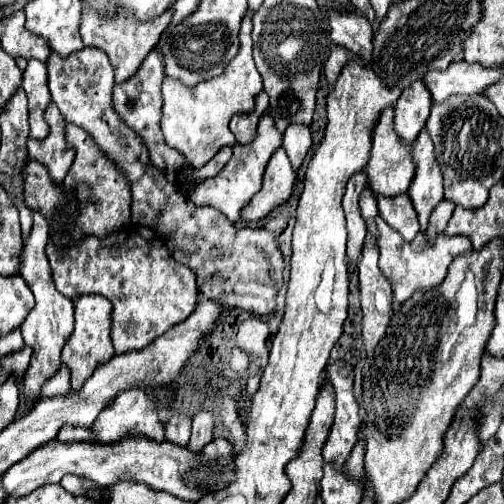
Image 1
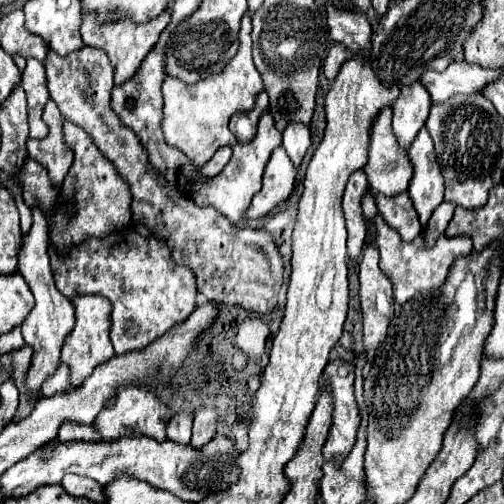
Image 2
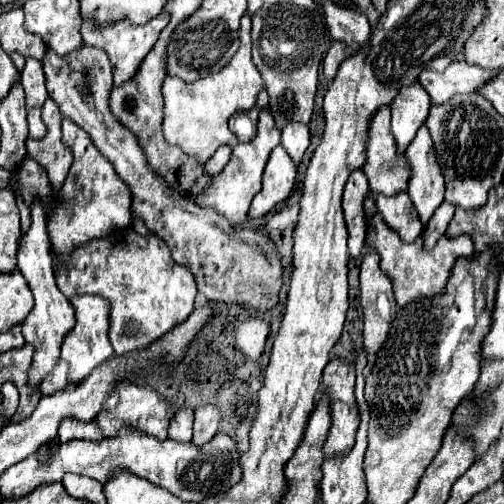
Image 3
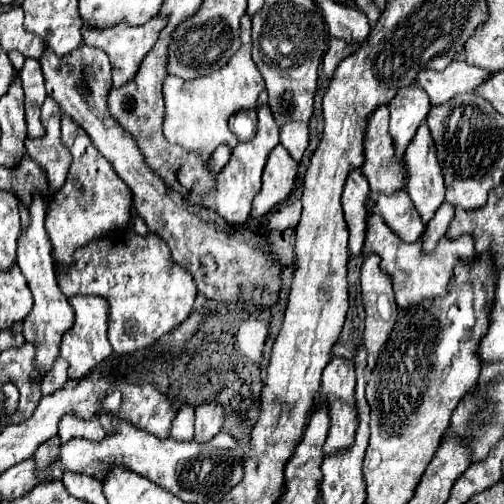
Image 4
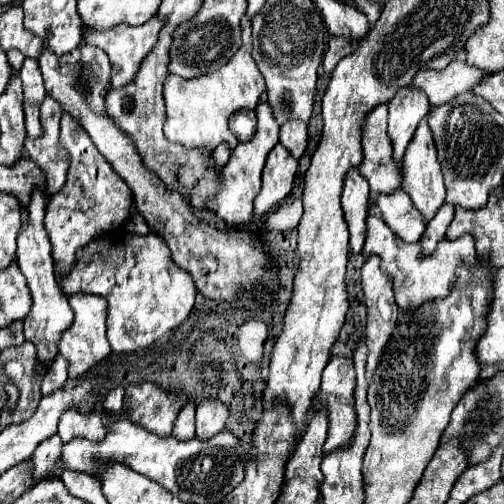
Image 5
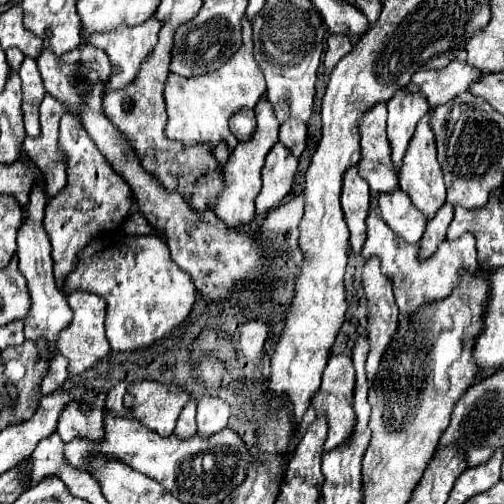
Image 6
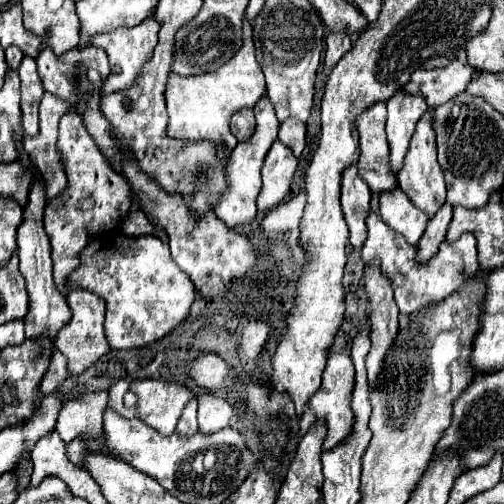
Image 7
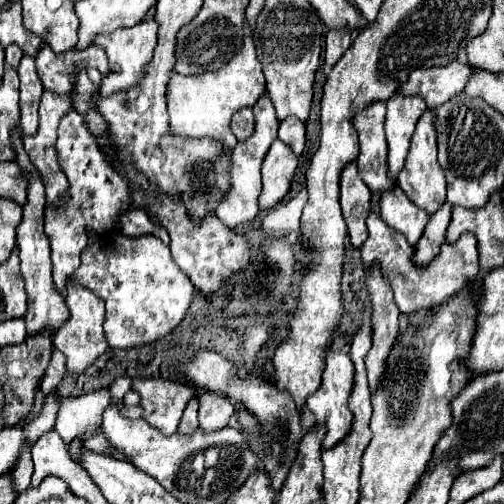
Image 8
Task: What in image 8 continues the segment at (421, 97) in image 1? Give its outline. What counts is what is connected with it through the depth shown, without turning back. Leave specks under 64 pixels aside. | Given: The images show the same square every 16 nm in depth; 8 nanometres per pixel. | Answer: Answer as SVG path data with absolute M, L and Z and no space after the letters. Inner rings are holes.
M394 94L388 100L384 126L386 126L386 140L388 140L388 176L392 180L396 180L398 174L404 170L414 126L424 110L426 104L424 100L420 100L420 96Z

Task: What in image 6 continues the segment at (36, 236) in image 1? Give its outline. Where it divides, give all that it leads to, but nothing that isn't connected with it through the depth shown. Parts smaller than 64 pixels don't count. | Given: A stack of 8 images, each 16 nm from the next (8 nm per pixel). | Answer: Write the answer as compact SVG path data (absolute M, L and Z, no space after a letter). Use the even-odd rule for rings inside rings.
M34 184L32 192L30 192L30 202L24 208L26 220L18 230L18 250L16 250L16 254L18 254L18 260L20 260L20 272L26 278L30 300L32 300L30 312L24 318L24 334L26 334L28 340L38 342L38 346L42 350L42 356L46 356L44 342L48 342L50 344L50 356L52 356L52 352L56 350L54 348L56 336L58 336L60 328L66 328L68 320L72 320L72 310L68 308L66 296L56 288L56 282L54 282L54 276L52 276L50 240L48 240L48 234L44 232L44 222L42 222L44 220L44 208L46 208L44 188L42 188L42 184Z

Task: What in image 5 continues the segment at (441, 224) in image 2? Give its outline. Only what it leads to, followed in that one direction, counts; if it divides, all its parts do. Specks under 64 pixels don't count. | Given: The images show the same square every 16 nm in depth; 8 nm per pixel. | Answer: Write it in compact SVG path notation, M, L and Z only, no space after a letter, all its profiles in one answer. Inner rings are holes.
M446 202L446 204L436 212L436 216L426 224L426 232L424 232L424 236L420 238L422 256L428 256L428 254L432 254L432 252L436 250L438 242L446 236L446 230L448 230L448 226L450 226L450 222L452 222L452 216L454 216L454 206Z

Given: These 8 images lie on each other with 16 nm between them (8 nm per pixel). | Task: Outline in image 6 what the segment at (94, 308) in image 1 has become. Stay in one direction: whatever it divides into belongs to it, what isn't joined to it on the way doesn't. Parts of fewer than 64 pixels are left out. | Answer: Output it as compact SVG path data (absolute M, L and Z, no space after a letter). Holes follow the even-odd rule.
M84 290L70 292L68 294L68 304L74 312L74 318L60 332L60 336L56 340L56 348L66 356L70 376L76 376L76 374L82 374L84 370L88 370L90 366L94 366L102 356L106 356L110 352L110 344L106 342L106 334L104 334L106 304L104 304L104 298L100 298L92 292L84 292Z

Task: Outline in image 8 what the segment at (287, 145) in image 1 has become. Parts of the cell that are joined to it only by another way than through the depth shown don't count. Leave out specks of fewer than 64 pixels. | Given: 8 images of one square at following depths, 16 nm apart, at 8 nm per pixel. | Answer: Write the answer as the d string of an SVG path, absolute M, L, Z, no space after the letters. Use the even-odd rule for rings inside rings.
M288 116L286 120L280 122L280 128L278 128L278 138L288 144L298 156L302 154L304 150L304 144L306 144L306 132L304 132L304 122L302 120L296 120L296 116Z

